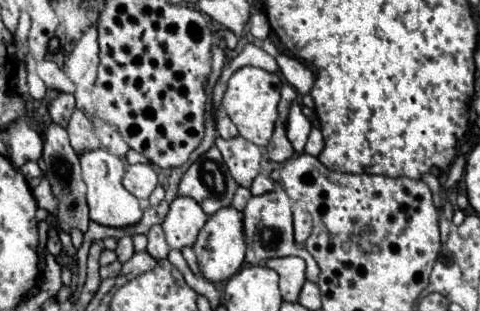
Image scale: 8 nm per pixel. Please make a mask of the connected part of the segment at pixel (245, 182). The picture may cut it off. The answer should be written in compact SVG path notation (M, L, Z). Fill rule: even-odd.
M218 136L216 146L222 152L232 178L240 186L250 188L250 184L254 182L254 178L260 172L260 158L262 158L260 148L256 144L244 140L242 136L236 136L232 140L224 140Z

